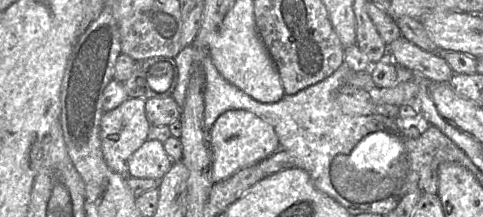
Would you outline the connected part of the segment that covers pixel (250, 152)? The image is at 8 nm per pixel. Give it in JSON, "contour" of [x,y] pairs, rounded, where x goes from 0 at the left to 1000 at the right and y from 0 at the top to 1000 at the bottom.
{"contour":[[[472,507],[460,521],[437,585],[433,627],[443,848],[503,774],[536,756],[580,687],[567,590],[511,507]]]}

